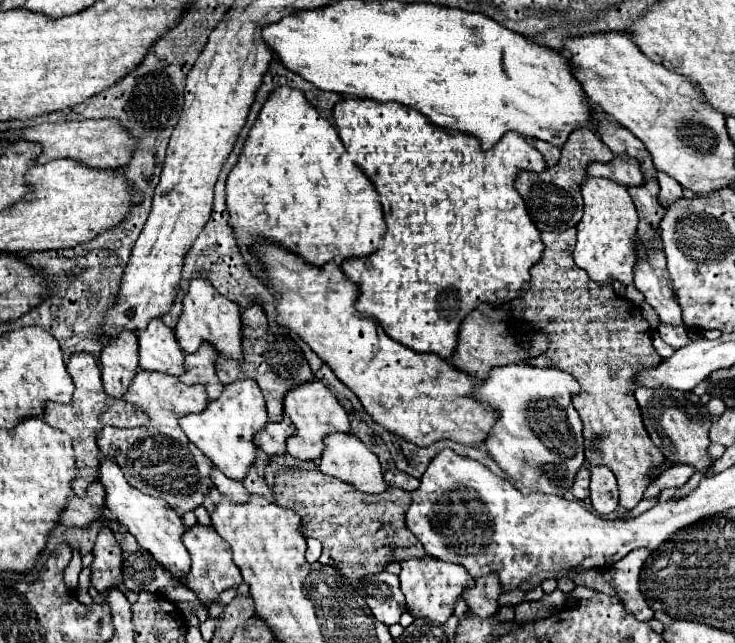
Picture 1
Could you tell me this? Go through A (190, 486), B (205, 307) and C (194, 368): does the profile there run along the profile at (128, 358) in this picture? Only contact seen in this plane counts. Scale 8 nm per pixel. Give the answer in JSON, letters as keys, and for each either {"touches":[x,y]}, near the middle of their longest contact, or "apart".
{"A":{"touches":[130,381]},"B":"apart","C":"apart"}

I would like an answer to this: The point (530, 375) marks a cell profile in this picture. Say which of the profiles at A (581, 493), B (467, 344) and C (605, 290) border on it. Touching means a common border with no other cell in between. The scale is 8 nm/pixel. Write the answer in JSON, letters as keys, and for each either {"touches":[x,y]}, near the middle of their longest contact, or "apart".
{"A":{"touches":[574,476]},"B":{"touches":[499,365]},"C":{"touches":[571,399]}}

